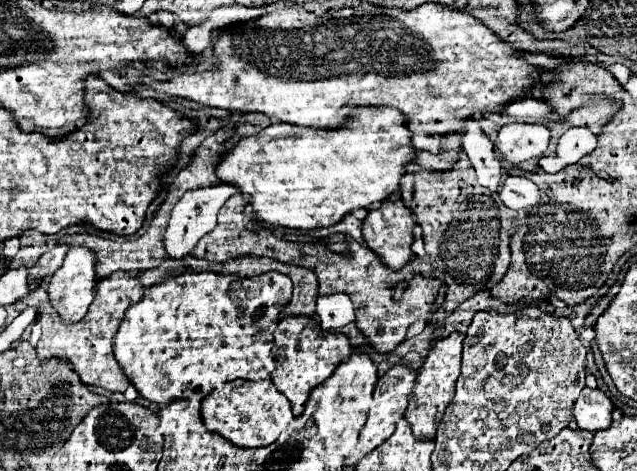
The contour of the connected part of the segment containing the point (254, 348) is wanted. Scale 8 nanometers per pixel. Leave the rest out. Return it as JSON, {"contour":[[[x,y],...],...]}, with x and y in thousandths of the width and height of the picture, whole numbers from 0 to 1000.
{"contour":[[[297,575],[265,588],[256,601],[228,614],[228,626],[199,656],[196,677],[190,682],[190,694],[177,720],[177,754],[221,843],[253,864],[272,856],[272,847],[319,851],[322,839],[344,822],[344,813],[366,805],[422,805],[432,783],[425,711],[435,694],[438,665],[457,639],[457,618],[457,592],[435,575],[394,592]]]}

